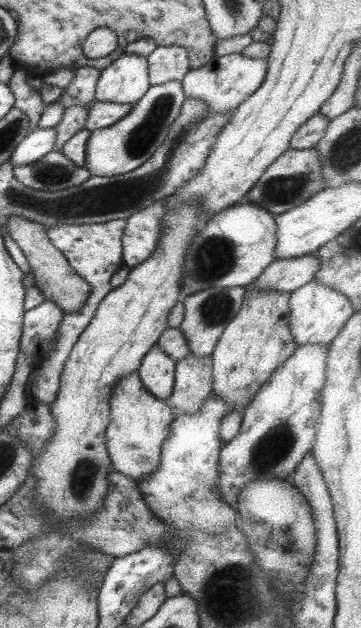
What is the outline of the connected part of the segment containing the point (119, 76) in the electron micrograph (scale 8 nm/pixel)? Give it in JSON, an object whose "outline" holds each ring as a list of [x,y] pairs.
{"outline":[[[122,53],[100,71],[94,100],[134,104],[148,90],[147,57]]]}

